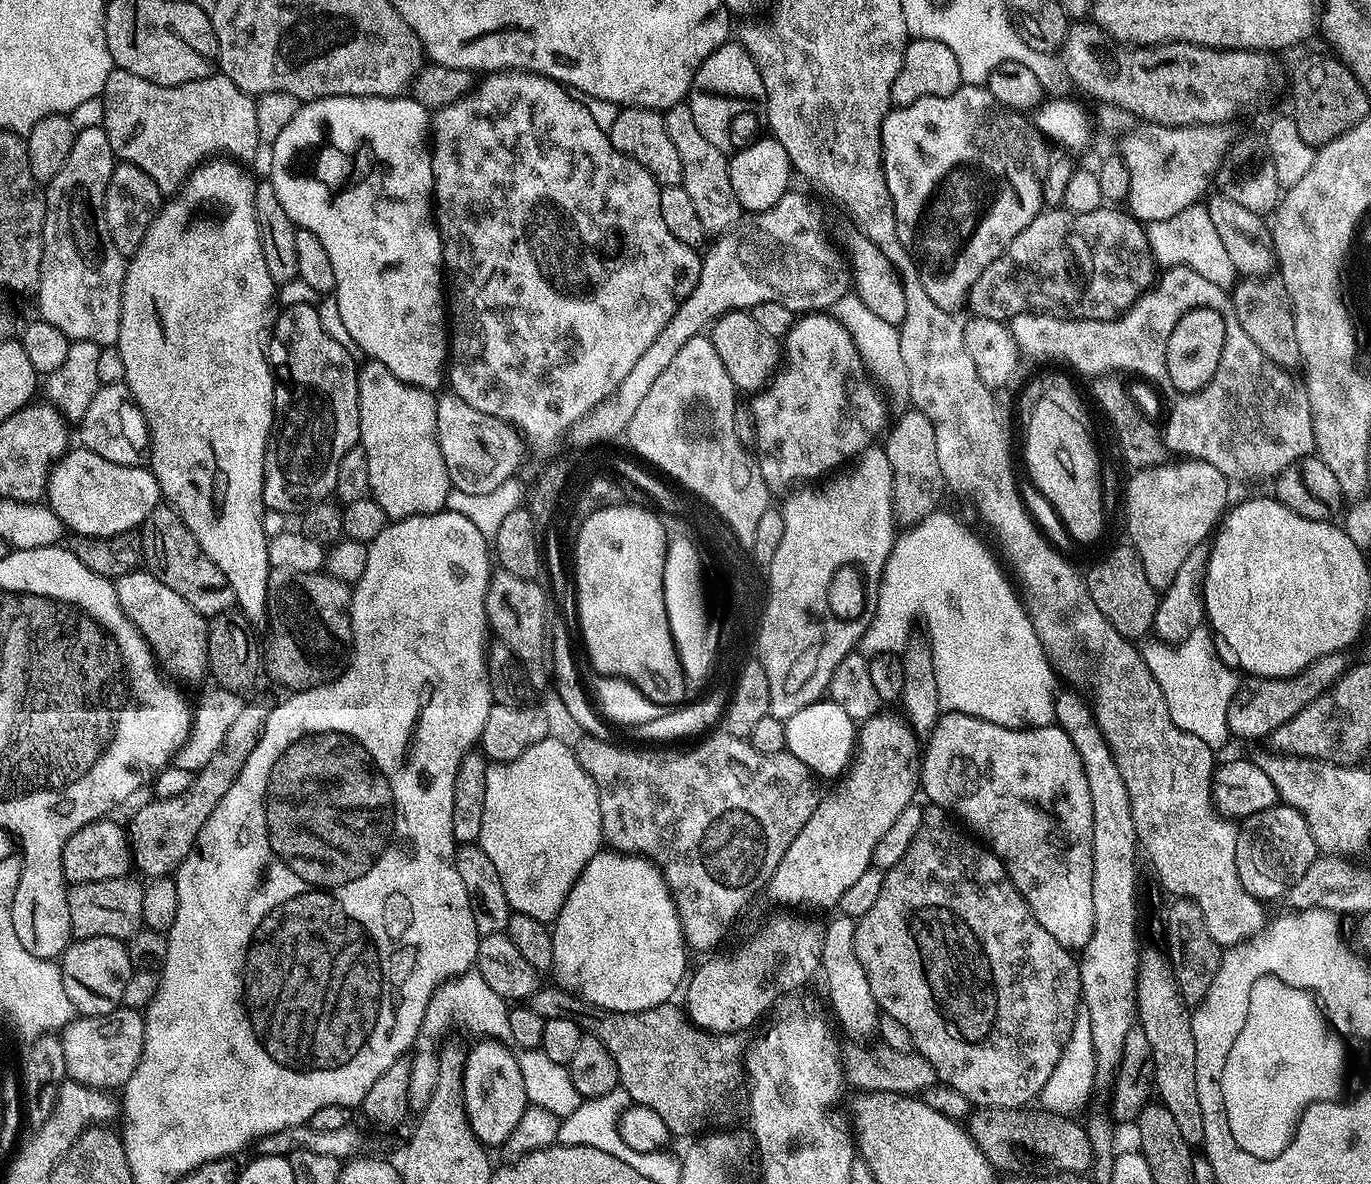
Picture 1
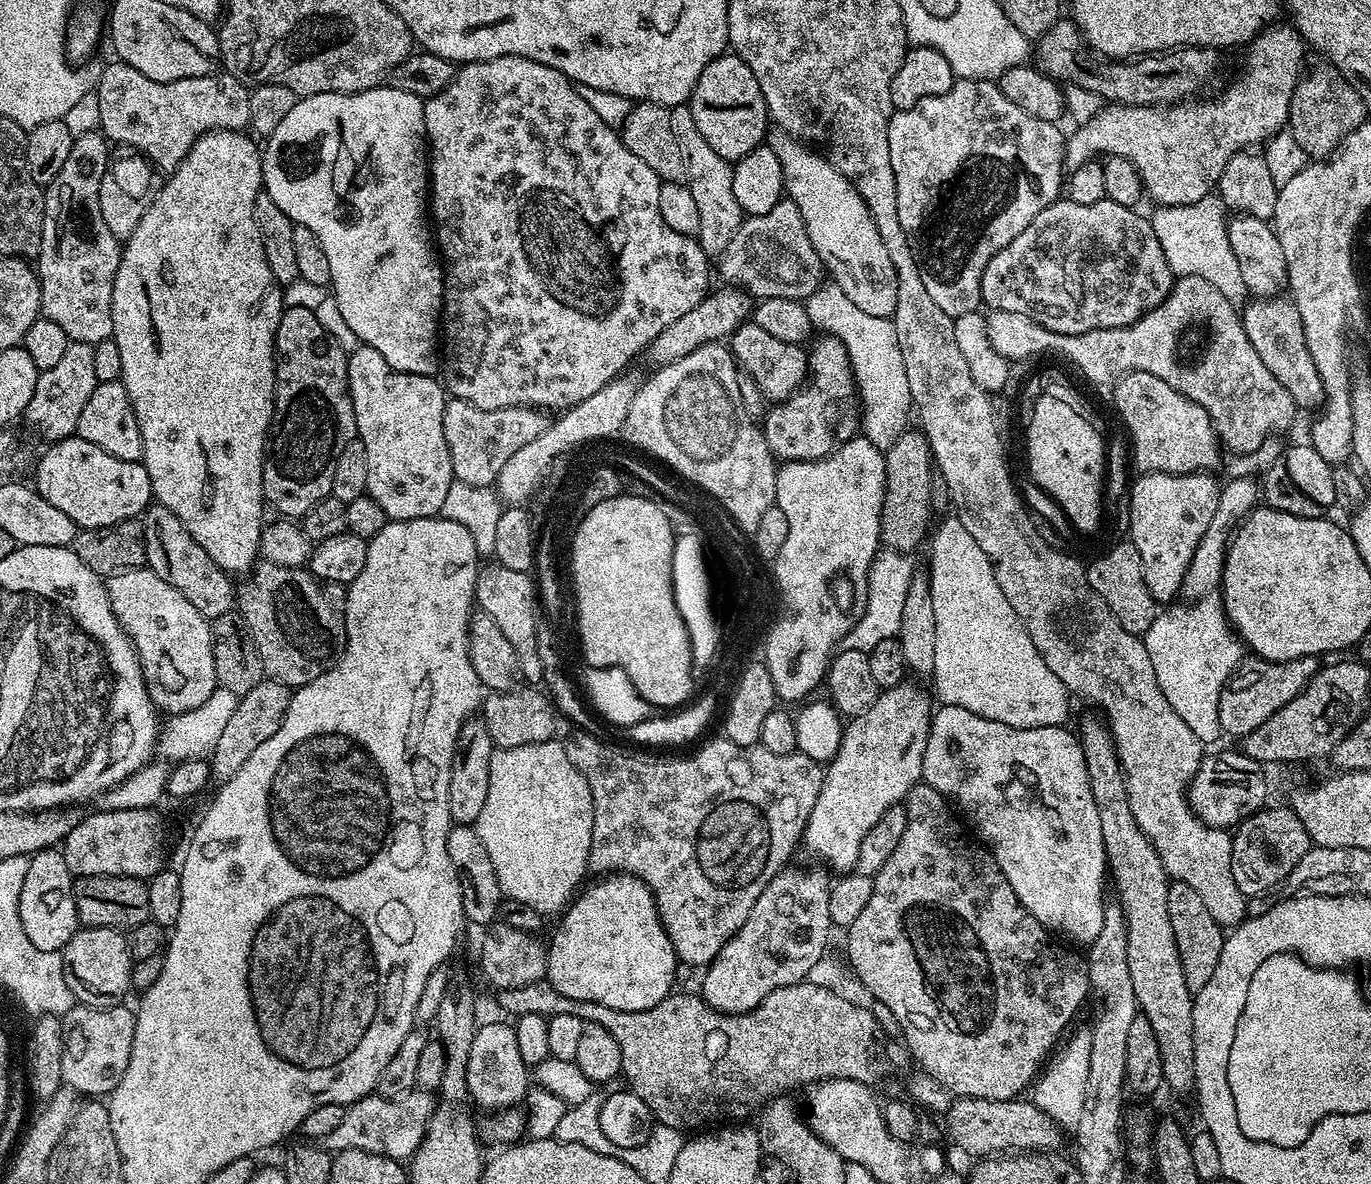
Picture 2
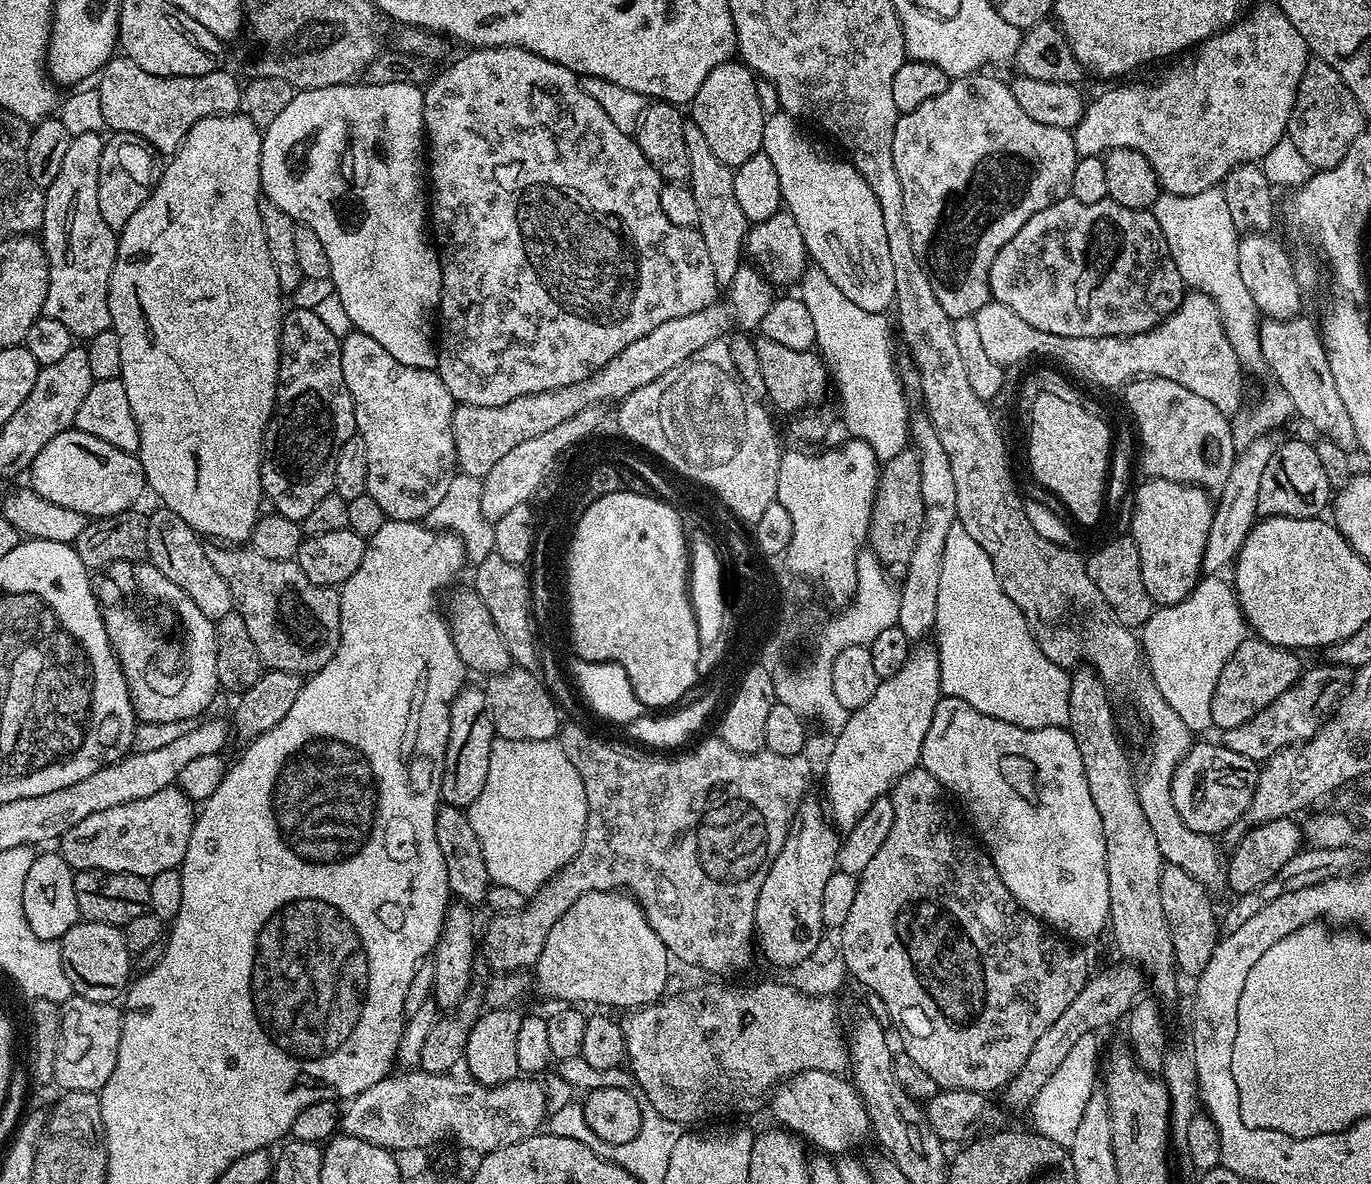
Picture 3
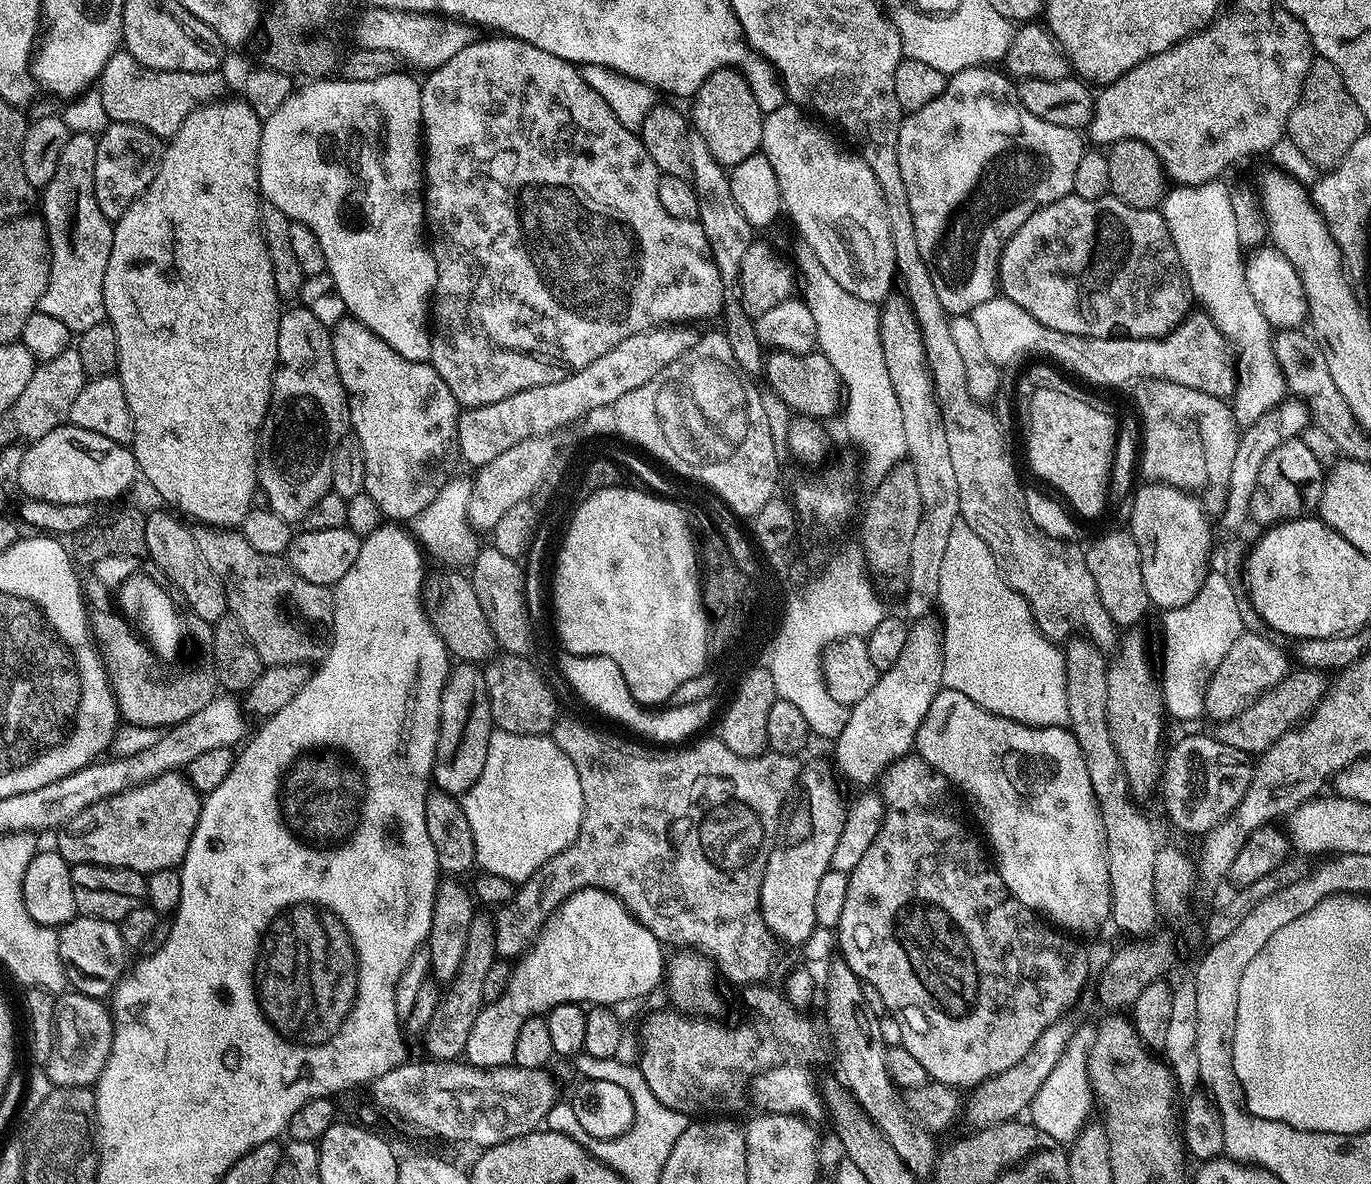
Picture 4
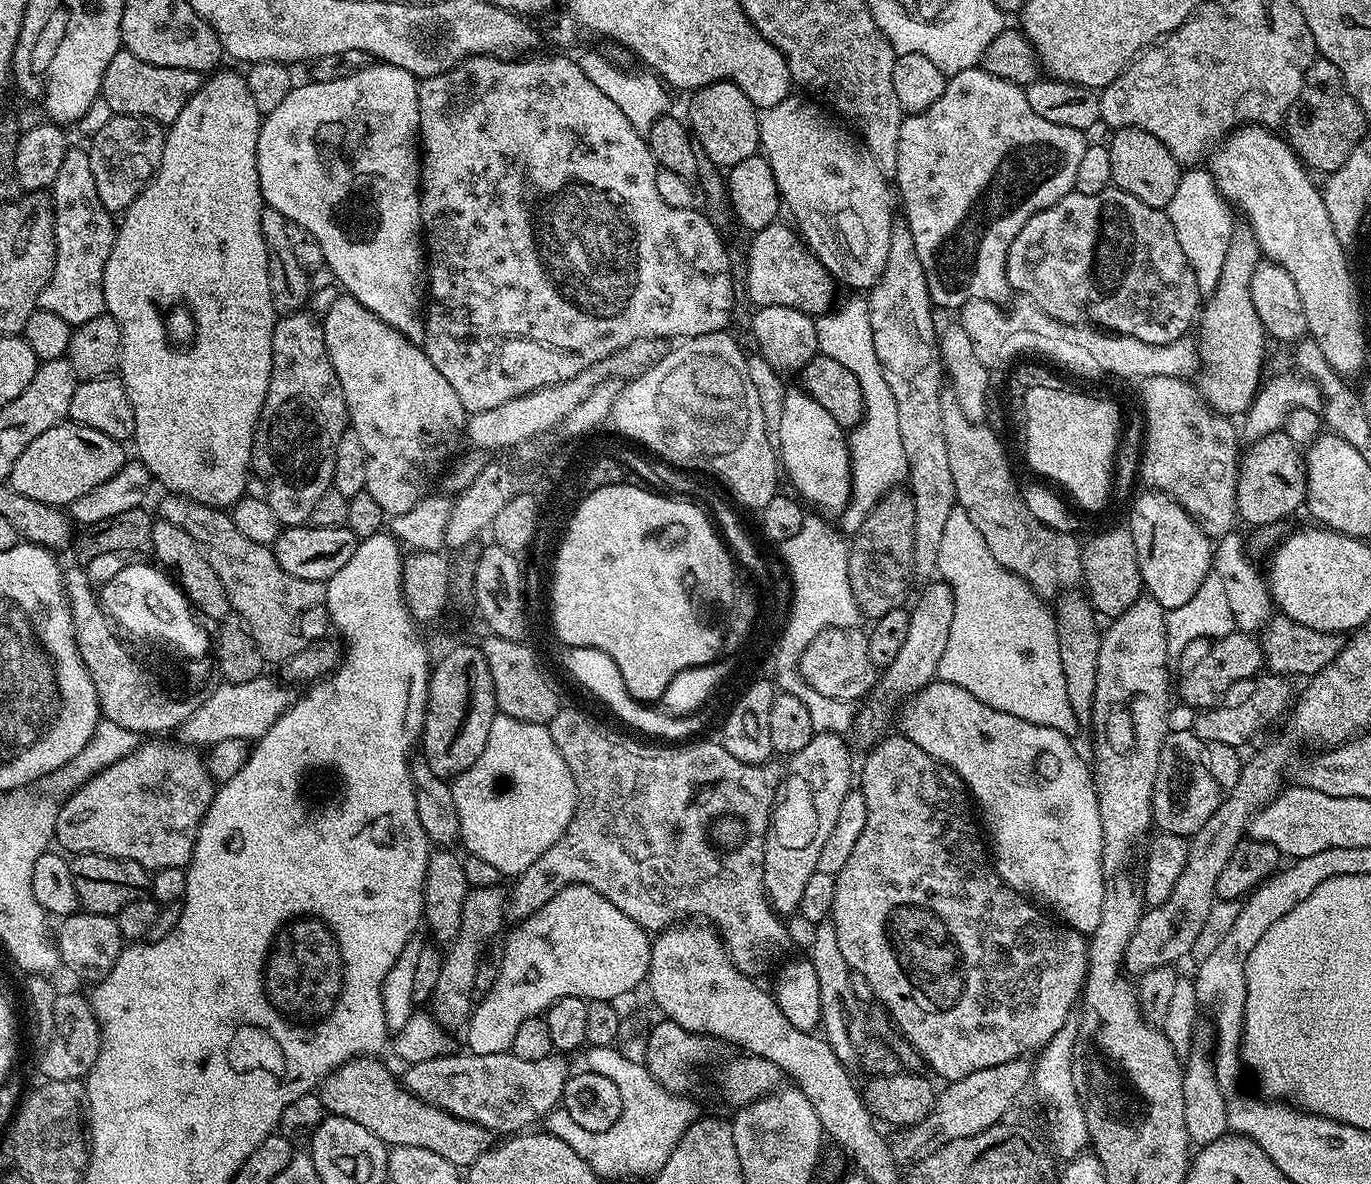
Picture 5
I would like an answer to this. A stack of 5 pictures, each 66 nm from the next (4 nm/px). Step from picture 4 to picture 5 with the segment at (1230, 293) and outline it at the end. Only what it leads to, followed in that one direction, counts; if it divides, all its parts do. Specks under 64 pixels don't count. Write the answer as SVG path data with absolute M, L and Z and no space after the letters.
M1203 168L1187 169L1180 178L1178 188L1166 209L1183 253L1194 270L1202 294L1210 294L1221 277L1222 265L1230 244L1230 234L1234 227L1233 211L1216 188L1211 173Z

